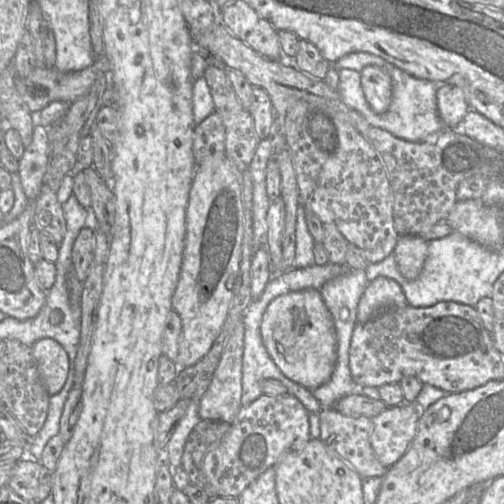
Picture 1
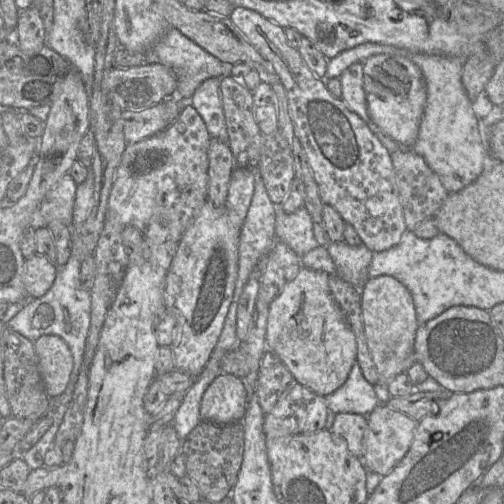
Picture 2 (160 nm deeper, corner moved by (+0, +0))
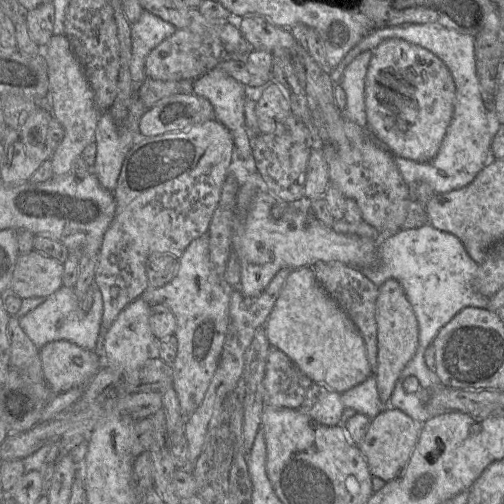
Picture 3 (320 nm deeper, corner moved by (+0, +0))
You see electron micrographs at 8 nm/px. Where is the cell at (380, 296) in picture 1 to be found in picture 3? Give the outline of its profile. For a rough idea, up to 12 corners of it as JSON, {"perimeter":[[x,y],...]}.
{"perimeter":[[402,285],[376,302],[377,390],[387,406],[418,346],[418,321]]}

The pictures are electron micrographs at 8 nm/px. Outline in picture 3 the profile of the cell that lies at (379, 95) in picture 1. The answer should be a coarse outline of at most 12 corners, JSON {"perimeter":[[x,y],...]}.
{"perimeter":[[401,39],[373,51],[368,128],[428,162],[453,117],[446,65]]}

